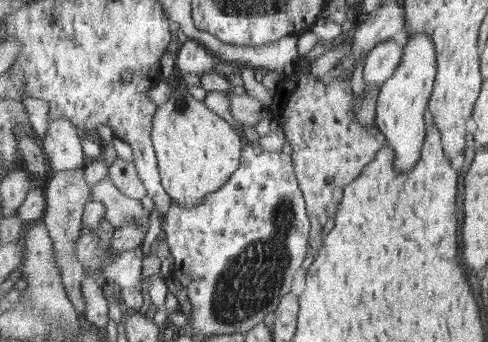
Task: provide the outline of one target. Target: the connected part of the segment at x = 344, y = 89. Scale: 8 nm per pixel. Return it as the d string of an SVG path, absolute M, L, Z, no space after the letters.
M299 61L299 67L298 70L294 73L292 73L292 75L288 75L288 77L281 77L280 79L280 83L278 84L277 87L277 103L275 104L275 107L273 108L273 118L278 122L278 125L281 126L281 129L283 130L286 140L289 143L289 145L292 147L293 151L292 151L292 157L293 157L293 162L294 162L294 169L296 169L296 173L299 179L299 183L301 185L301 190L303 191L303 196L305 197L305 201L307 203L307 213L309 214L310 217L310 221L311 221L311 234L310 234L310 246L315 250L314 254L317 255L318 249L320 249L322 247L322 245L324 245L324 227L326 227L326 225L328 225L328 221L330 221L330 219L334 219L334 217L336 217L336 211L338 211L338 205L340 205L340 201L342 201L342 195L344 195L344 187L346 187L346 185L348 185L348 183L352 183L352 181L354 181L354 179L358 179L358 177L360 177L360 175L362 175L362 172L364 171L364 167L366 167L366 165L368 165L368 163L372 163L372 161L374 161L374 159L376 159L376 155L378 155L378 151L380 151L380 149L382 149L382 147L386 147L388 145L388 141L387 141L387 136L386 135L382 135L380 133L380 130L378 131L379 126L375 124L372 124L372 126L366 126L366 124L362 124L362 122L360 122L360 120L356 120L356 112L354 112L354 101L356 101L356 97L354 96L354 93L351 91L350 88L350 80L351 80L351 75L352 73L350 73L350 79L342 79L342 77L340 77L340 79L331 79L330 82L325 81L324 79L319 79L318 77L314 77L314 75L312 75L312 73L310 73L310 61Z

